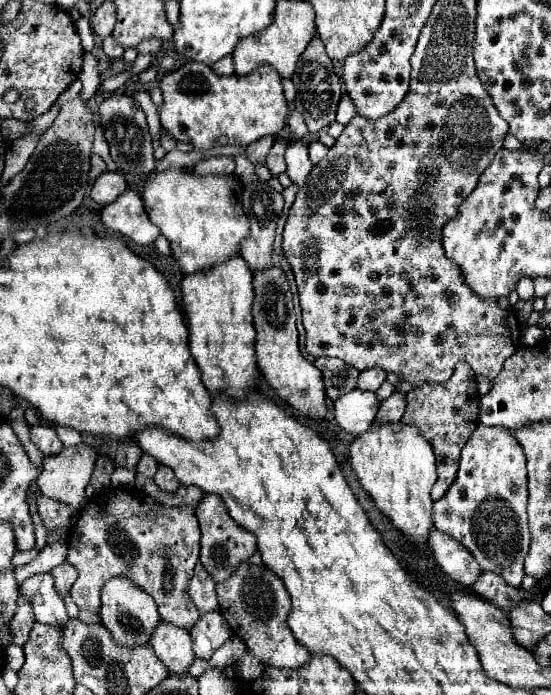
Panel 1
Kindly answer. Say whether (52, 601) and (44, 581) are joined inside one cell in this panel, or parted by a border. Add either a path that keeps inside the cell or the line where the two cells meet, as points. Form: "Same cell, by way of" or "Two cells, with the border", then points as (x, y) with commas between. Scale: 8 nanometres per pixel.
Same cell, by way of (49, 591)

